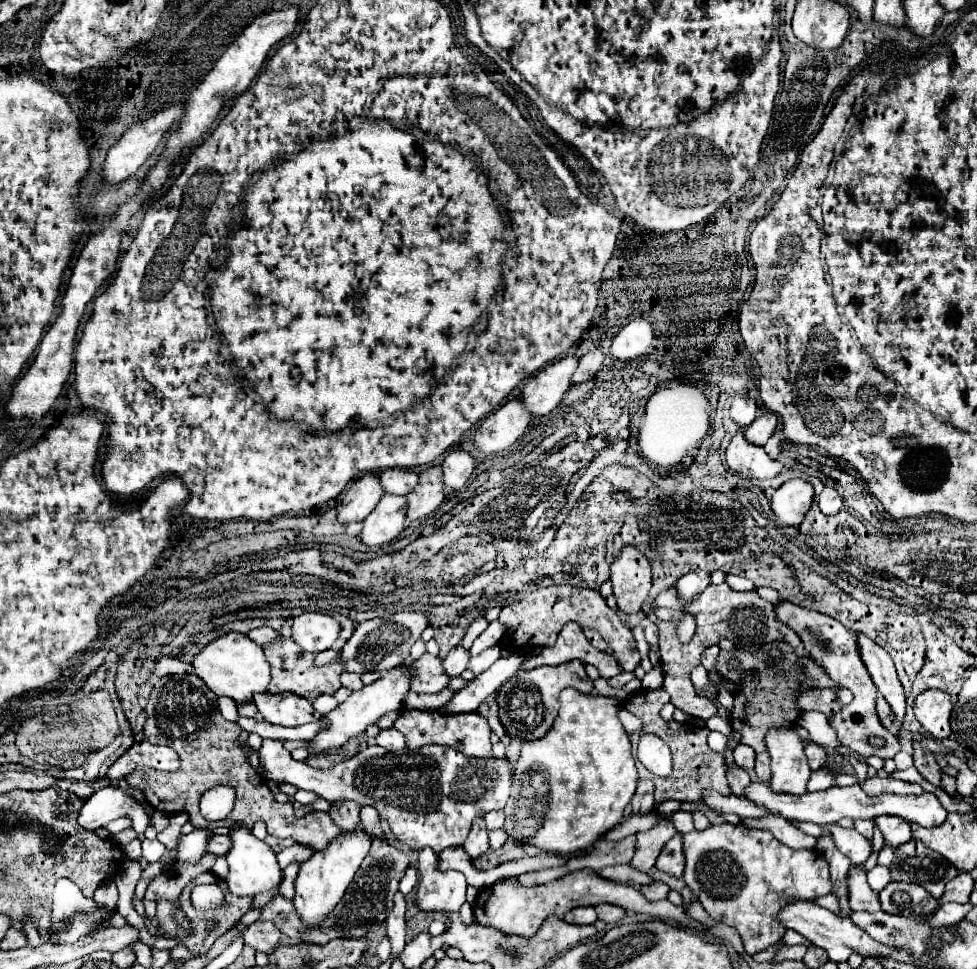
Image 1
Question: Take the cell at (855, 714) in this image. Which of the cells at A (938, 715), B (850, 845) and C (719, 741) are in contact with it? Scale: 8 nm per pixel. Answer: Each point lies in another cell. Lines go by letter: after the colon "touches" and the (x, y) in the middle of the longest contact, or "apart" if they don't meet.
A: apart
B: apart
C: apart

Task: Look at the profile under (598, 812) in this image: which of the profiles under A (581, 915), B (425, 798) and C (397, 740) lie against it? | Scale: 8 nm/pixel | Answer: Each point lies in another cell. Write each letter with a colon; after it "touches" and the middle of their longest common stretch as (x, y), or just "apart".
A: apart
B: touches (510, 787)
C: apart

